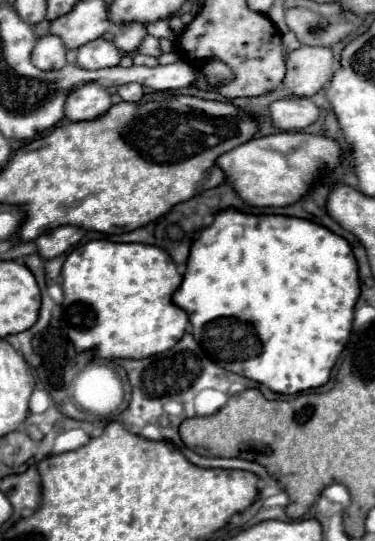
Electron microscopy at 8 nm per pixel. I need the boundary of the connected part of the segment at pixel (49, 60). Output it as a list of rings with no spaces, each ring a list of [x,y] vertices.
[[[44,36],[32,50],[32,64],[40,70],[58,70],[66,66],[66,48],[58,36]]]

